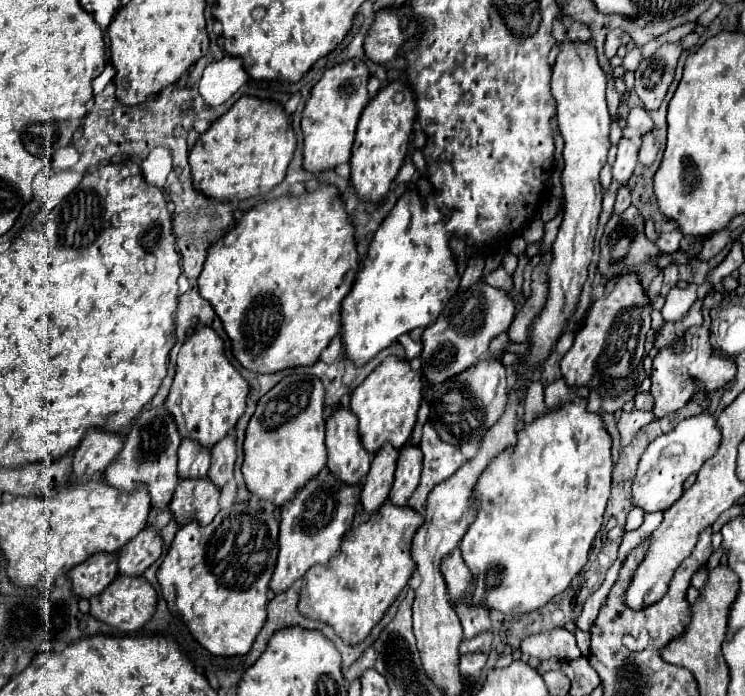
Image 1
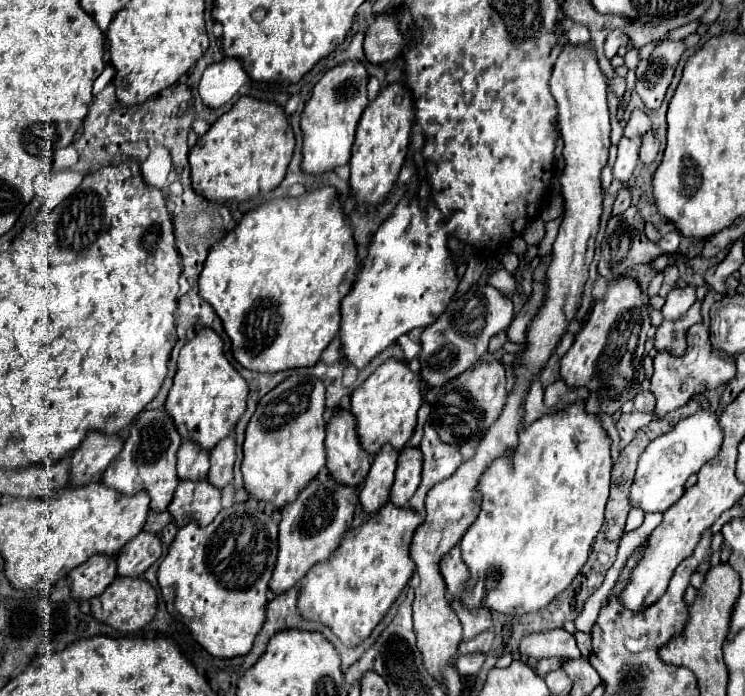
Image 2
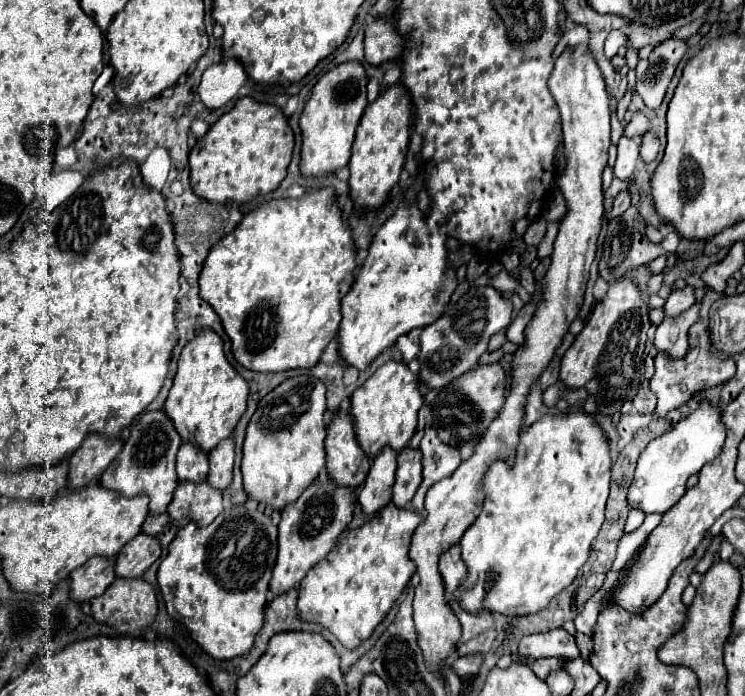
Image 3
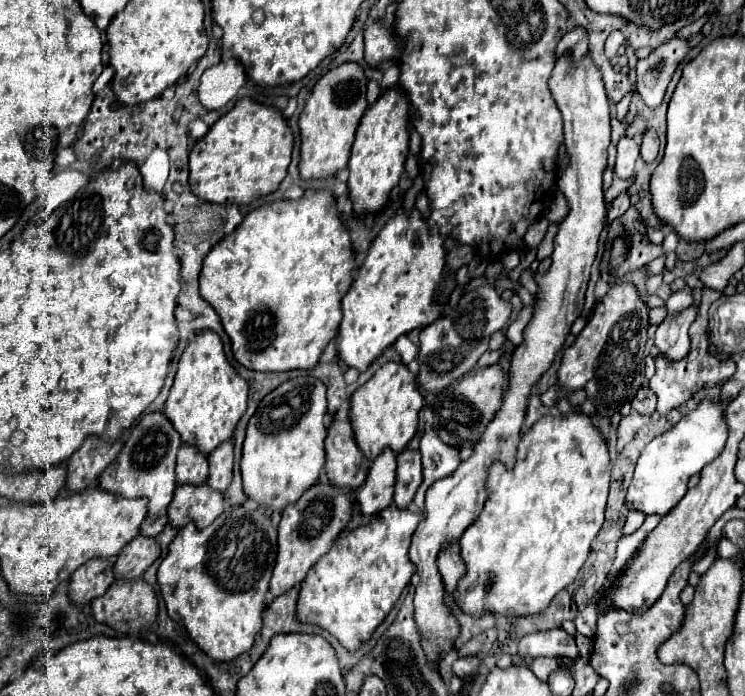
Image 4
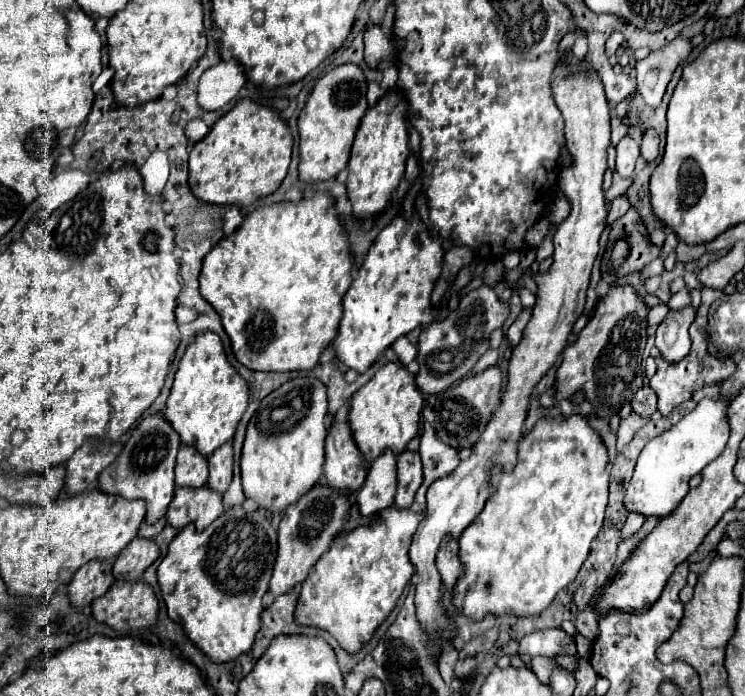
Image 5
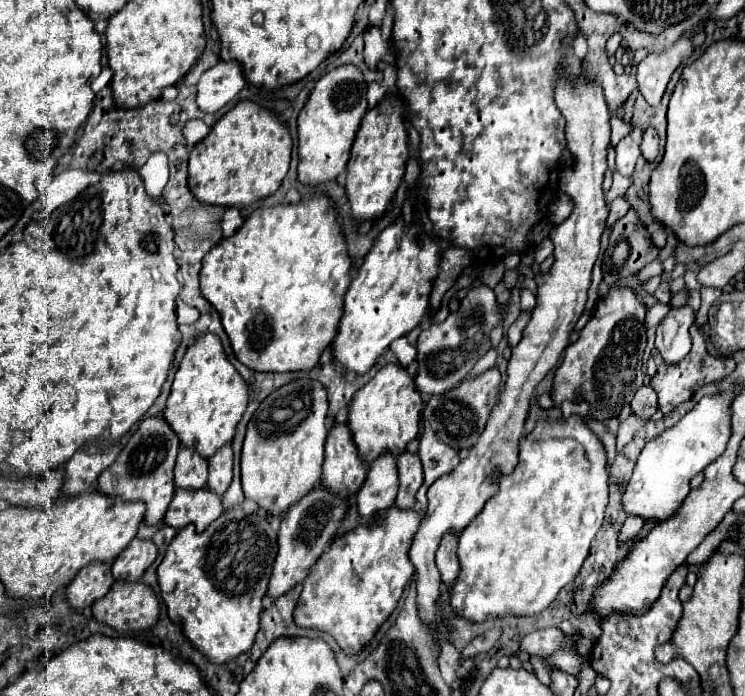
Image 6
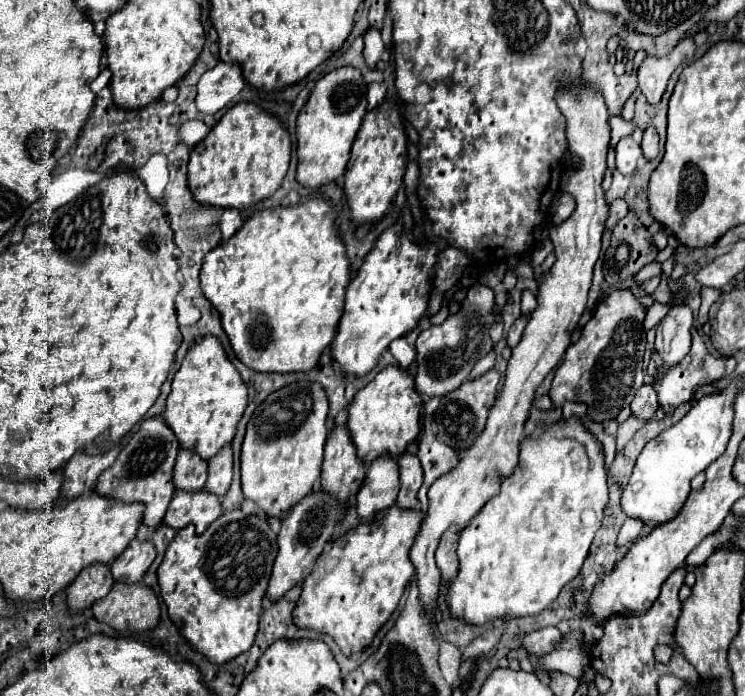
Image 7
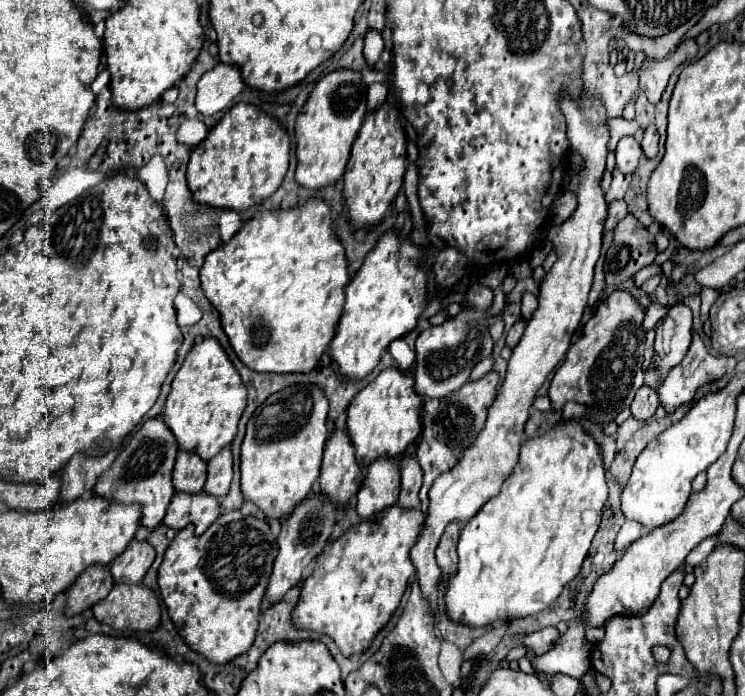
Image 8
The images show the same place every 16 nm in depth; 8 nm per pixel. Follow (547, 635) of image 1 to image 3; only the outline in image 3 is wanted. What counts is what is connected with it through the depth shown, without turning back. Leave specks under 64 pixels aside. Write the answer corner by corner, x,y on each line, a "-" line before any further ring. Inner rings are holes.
564,628
524,636
520,640
518,652
520,652
520,656
532,656
532,658
554,656
560,660
574,660
580,656
580,650
576,648
574,636
568,634

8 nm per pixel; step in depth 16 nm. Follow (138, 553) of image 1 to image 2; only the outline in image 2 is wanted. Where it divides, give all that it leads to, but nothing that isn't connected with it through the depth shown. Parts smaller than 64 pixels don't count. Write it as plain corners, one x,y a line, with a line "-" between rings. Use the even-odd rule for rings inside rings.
142,530
132,538
118,554
118,574
122,576
142,576
162,554
162,540
156,532

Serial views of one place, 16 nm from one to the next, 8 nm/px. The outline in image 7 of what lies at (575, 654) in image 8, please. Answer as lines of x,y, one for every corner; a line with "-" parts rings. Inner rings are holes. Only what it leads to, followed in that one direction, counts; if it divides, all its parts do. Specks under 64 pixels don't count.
574,628
564,636
564,644
558,650
542,658
542,666
548,672
564,672
578,678
582,674
582,668
588,664
588,656
580,650
580,640
582,632
580,628

